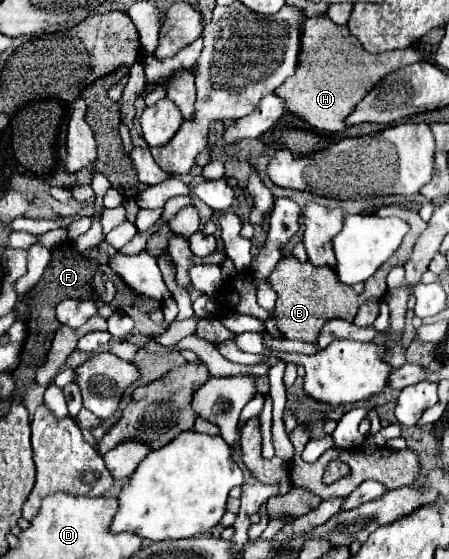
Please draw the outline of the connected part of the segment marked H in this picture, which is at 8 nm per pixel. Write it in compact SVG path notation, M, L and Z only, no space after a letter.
M308 17L302 41L302 63L276 93L288 101L290 113L322 131L344 131L348 115L378 81L406 65L422 61L418 49L412 47L372 55L350 35L346 25L336 25L328 17Z

